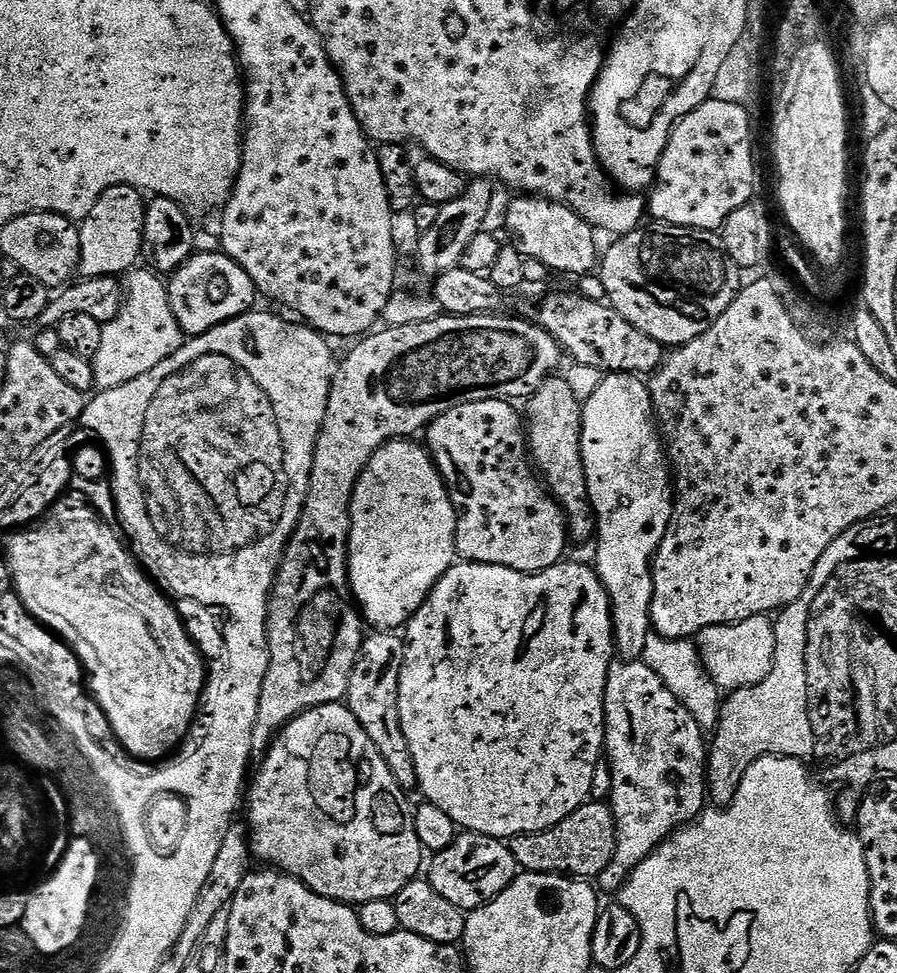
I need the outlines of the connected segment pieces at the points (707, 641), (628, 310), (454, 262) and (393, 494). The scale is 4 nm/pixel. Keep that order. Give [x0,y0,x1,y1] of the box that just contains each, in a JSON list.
[[698,616,776,690],[598,223,742,346],[416,179,494,278],[348,438,458,630]]

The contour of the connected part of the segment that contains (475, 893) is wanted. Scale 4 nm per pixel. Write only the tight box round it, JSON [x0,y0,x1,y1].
[426,831,518,914]

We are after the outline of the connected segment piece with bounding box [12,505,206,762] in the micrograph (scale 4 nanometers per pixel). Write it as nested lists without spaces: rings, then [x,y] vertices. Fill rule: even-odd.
[[[66,505],[57,508],[54,520],[45,524],[44,528],[40,528],[40,532],[28,532],[28,536],[21,537],[21,541],[16,544],[13,543],[12,554],[14,554],[14,568],[20,568],[22,574],[32,572],[34,576],[38,576],[38,574],[48,576],[46,586],[44,584],[26,584],[30,580],[22,578],[24,584],[20,584],[20,592],[24,592],[24,600],[28,600],[28,608],[32,608],[32,612],[36,612],[38,616],[44,616],[44,620],[49,620],[50,626],[54,626],[59,633],[66,637],[67,641],[76,644],[76,648],[80,648],[80,656],[84,656],[84,660],[88,660],[88,668],[92,668],[92,672],[96,672],[96,692],[100,692],[100,700],[104,700],[104,708],[108,708],[108,716],[112,716],[112,724],[116,724],[116,732],[120,732],[120,736],[124,736],[121,744],[128,744],[128,748],[132,748],[132,758],[140,762],[160,762],[169,754],[175,753],[187,737],[188,730],[192,727],[192,721],[196,719],[200,697],[204,695],[206,671],[204,672],[204,660],[200,657],[201,649],[188,640],[184,640],[184,632],[180,632],[180,624],[176,624],[176,616],[172,616],[172,612],[168,612],[168,604],[164,604],[164,600],[160,600],[160,596],[156,596],[156,592],[152,592],[152,588],[148,588],[148,580],[144,580],[144,576],[140,576],[140,572],[136,572],[136,564],[132,564],[132,560],[128,560],[128,556],[124,556],[124,552],[120,552],[120,544],[116,544],[116,540],[112,540],[112,532],[108,532],[108,528],[100,528],[100,524],[96,524],[96,520],[92,520],[92,512],[76,505]],[[52,540],[58,540],[64,544],[64,564],[62,566],[40,566],[40,564],[52,562],[54,552],[48,550]]]

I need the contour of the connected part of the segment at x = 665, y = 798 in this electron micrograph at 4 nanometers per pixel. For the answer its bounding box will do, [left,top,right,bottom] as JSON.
[598,659,710,894]

